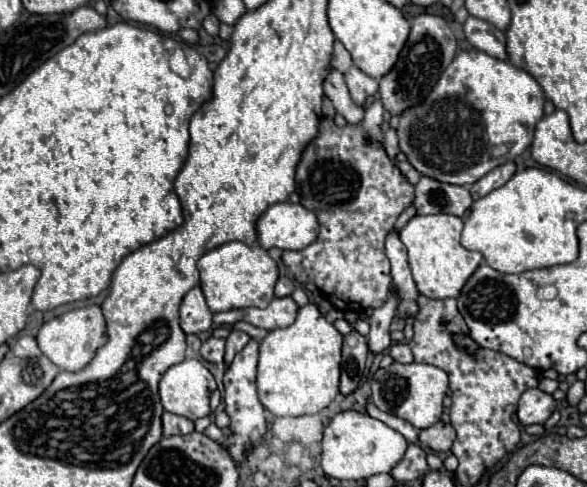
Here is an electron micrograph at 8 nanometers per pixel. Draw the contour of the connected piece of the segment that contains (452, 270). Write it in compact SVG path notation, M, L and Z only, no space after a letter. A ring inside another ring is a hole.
M437 214L437 216L413 216L407 226L399 232L401 242L409 252L409 268L417 290L427 298L457 298L469 276L479 268L483 256L461 246L459 236L463 222L457 216Z

